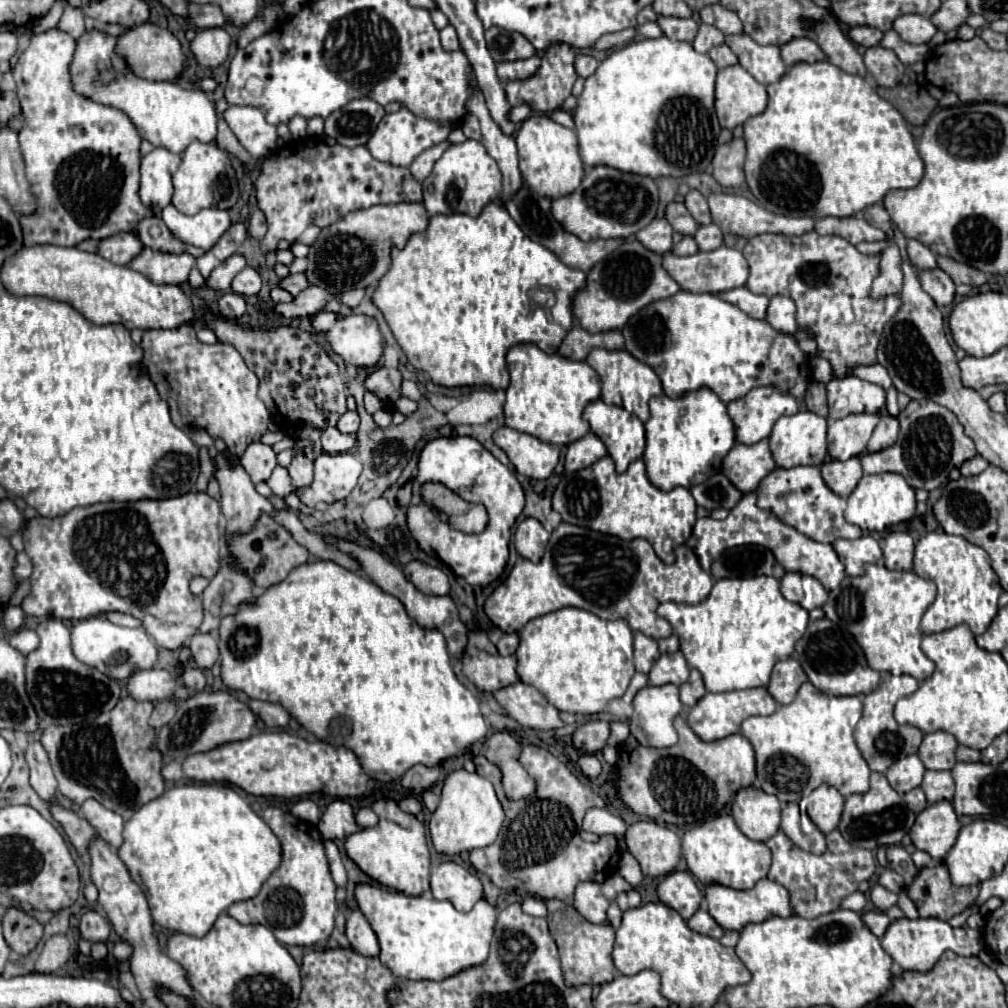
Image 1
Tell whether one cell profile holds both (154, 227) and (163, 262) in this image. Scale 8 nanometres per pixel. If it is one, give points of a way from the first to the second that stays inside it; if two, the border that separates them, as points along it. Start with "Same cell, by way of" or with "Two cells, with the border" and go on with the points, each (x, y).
Two cells, with the border (145, 247), (155, 249), (156, 251), (163, 251), (164, 253), (179, 254), (179, 252), (188, 252), (189, 254), (192, 254), (194, 257), (197, 258)

